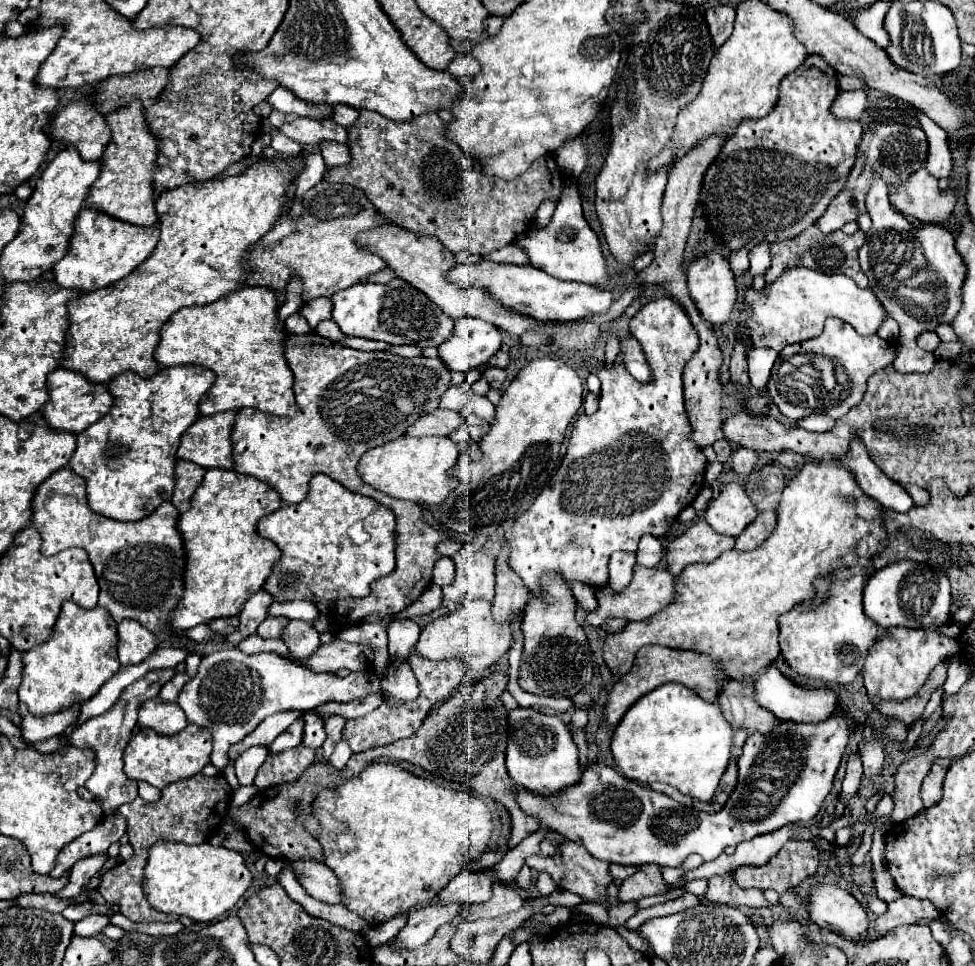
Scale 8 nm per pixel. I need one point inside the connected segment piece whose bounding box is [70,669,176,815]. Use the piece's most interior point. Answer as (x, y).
(107, 735)

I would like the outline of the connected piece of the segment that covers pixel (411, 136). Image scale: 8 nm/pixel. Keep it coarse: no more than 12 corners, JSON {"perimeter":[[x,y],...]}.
{"perimeter":[[360,111],[352,157],[322,181],[360,189],[452,253],[490,253],[560,197],[540,157],[486,175],[436,113]]}

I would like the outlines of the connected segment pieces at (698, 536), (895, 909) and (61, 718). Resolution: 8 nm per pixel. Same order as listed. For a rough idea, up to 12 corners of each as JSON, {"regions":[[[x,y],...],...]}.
{"regions":[[[700,519],[670,541],[666,569],[710,563],[734,547]],[[900,897],[876,919],[884,935],[898,925],[918,923],[940,913],[930,901]],[[24,703],[20,731],[26,741],[44,741],[76,725],[80,705],[54,715],[32,715]]]}

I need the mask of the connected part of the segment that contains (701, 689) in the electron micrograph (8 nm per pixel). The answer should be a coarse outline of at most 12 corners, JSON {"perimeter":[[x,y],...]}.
{"perimeter":[[646,645],[608,693],[616,727],[642,695],[682,683],[718,699],[720,663],[696,651]]}

